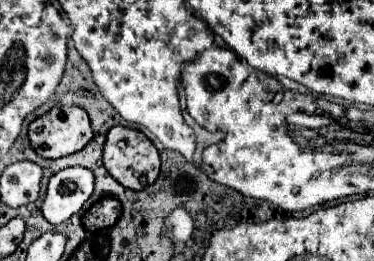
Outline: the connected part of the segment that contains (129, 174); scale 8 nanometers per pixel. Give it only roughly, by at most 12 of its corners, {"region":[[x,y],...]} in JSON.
{"region":[[113,126],[103,166],[125,188],[159,176],[157,148],[143,132]]}

